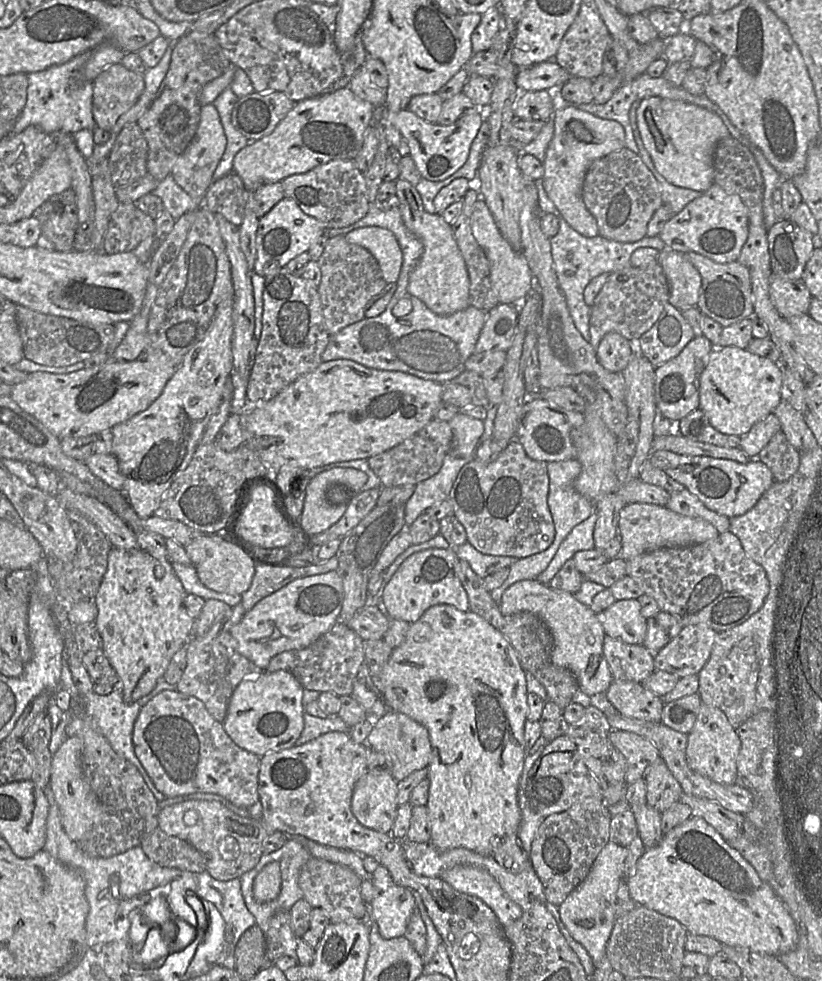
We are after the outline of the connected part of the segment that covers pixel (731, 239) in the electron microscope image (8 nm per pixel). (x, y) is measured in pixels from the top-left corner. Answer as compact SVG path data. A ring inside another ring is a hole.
M713 184L701 197L674 214L658 237L664 241L666 248L674 251L695 252L717 263L729 263L738 260L748 233L749 209L740 196Z

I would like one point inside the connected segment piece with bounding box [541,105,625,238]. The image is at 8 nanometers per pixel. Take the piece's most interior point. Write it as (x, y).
(580, 138)

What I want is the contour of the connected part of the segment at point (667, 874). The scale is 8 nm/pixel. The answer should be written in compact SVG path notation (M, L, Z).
M699 816L663 834L654 847L645 848L627 878L627 886L637 905L677 920L689 934L714 938L724 946L778 957L798 941L795 922L772 888Z

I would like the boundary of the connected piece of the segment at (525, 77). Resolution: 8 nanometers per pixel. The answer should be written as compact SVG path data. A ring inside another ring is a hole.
M554 60L519 68L516 84L520 91L557 90L571 75Z

